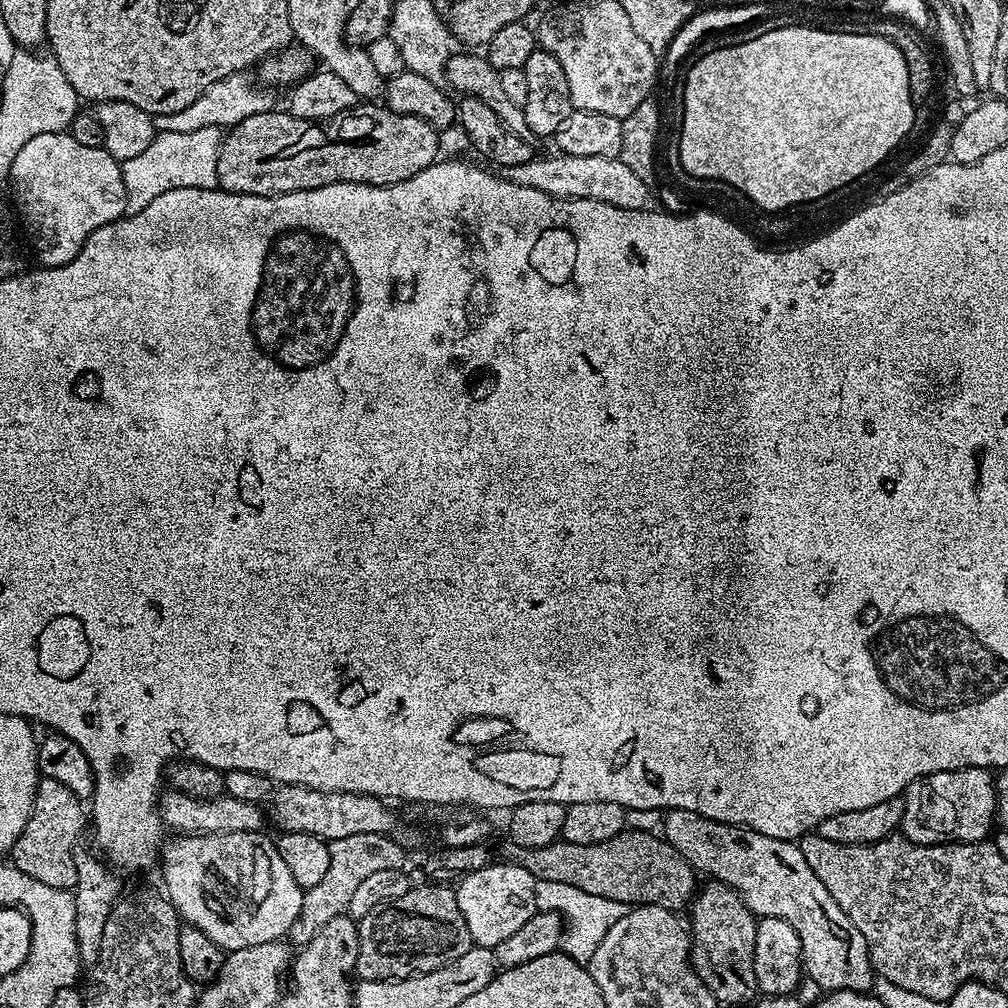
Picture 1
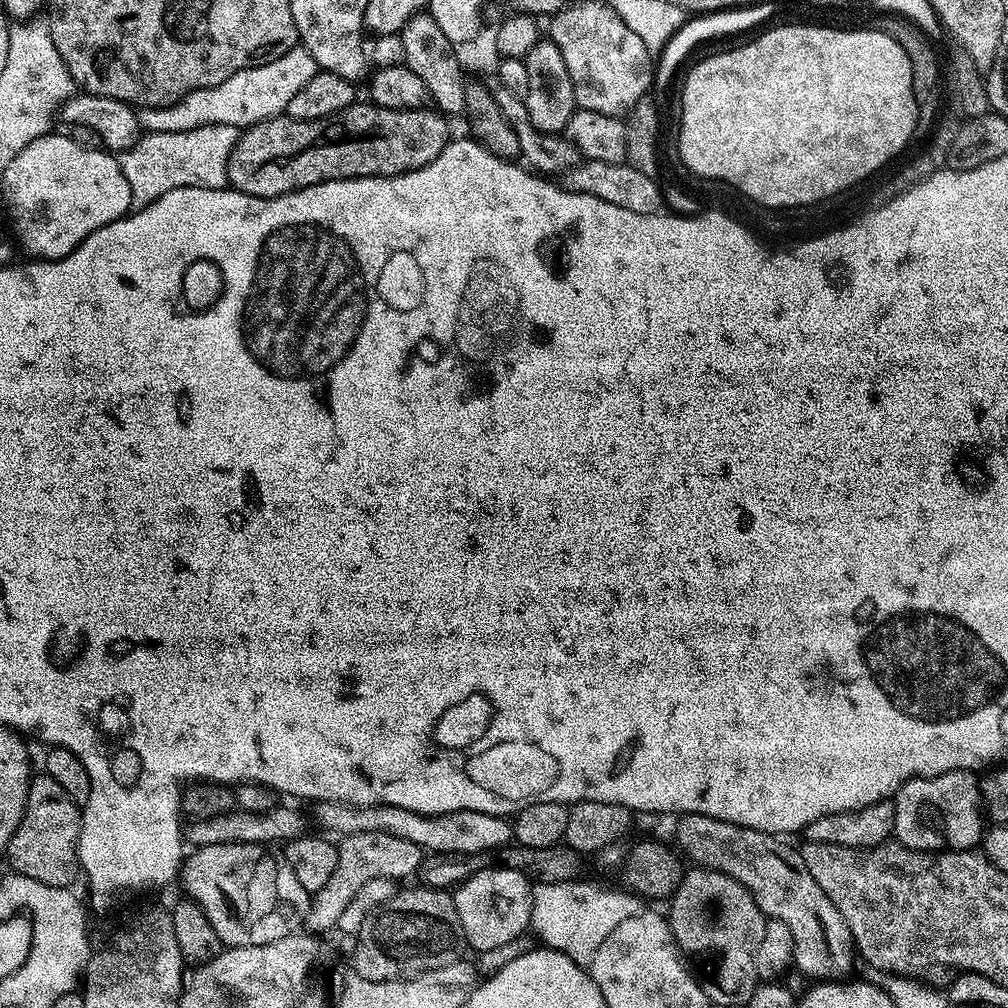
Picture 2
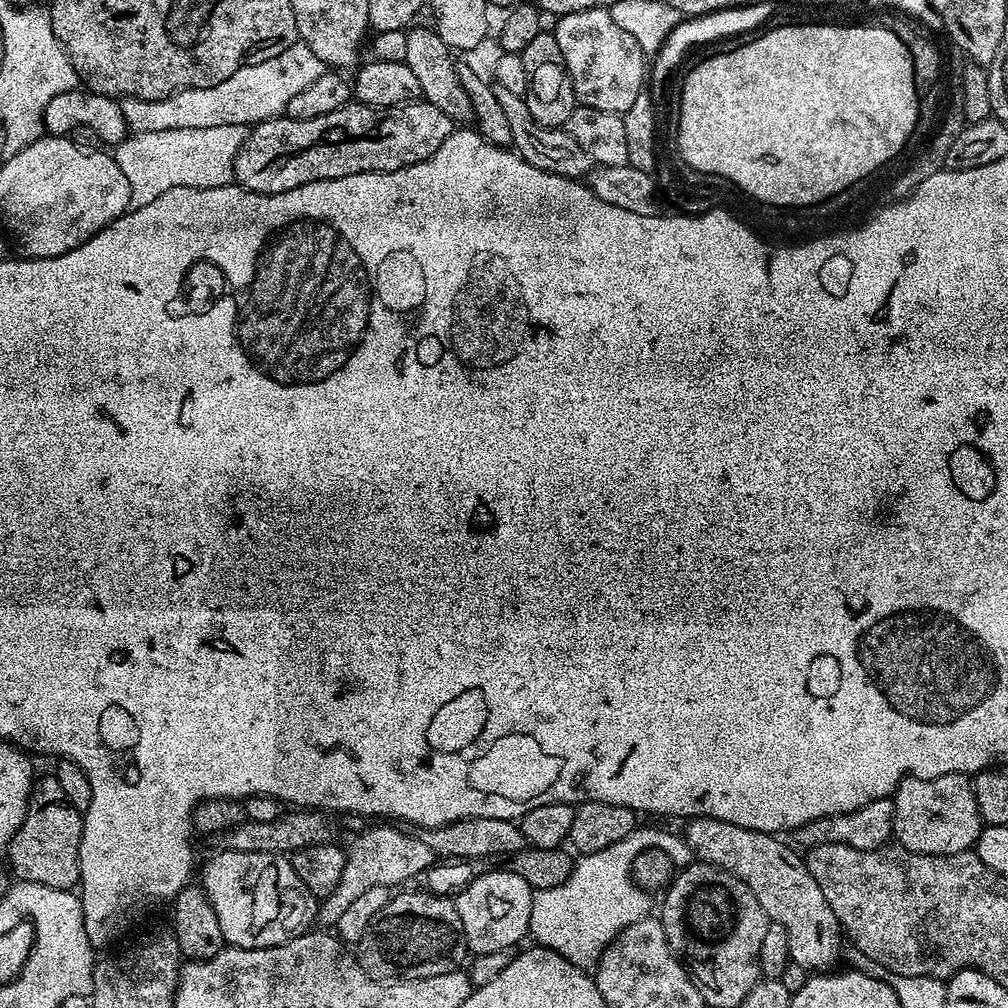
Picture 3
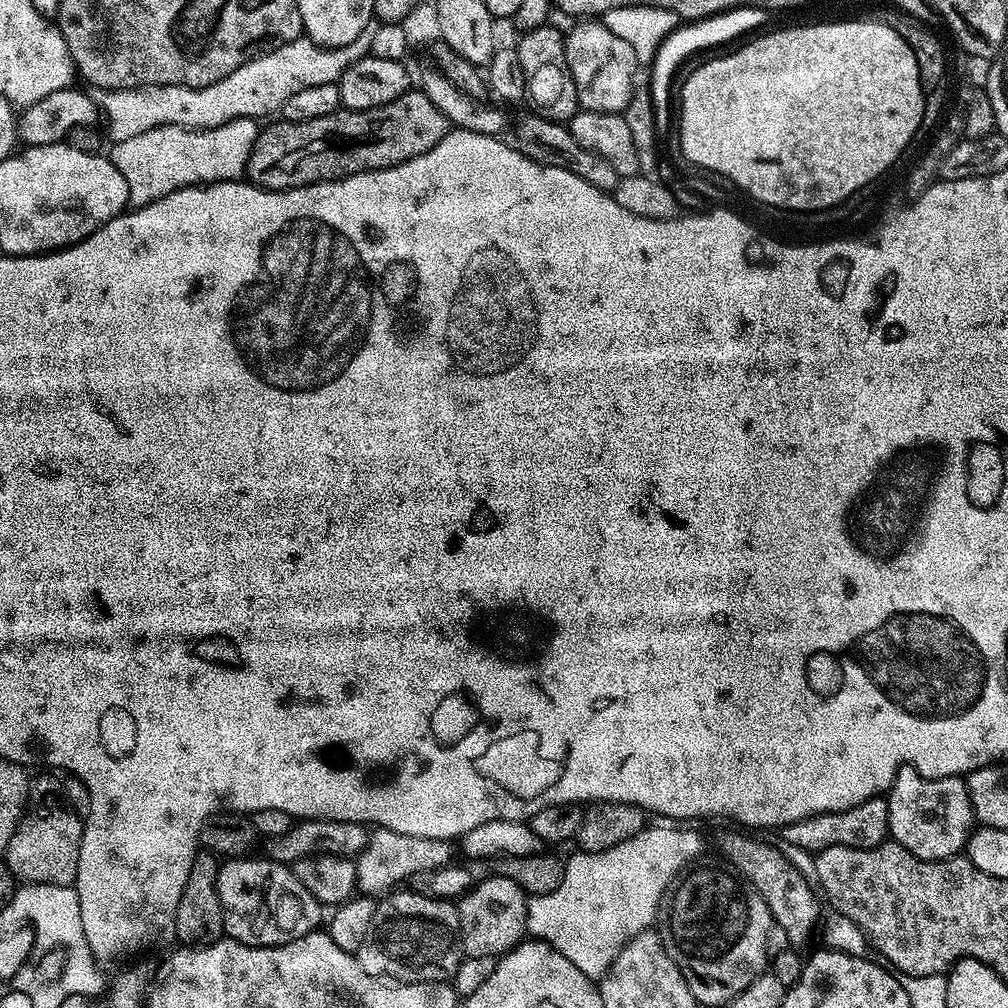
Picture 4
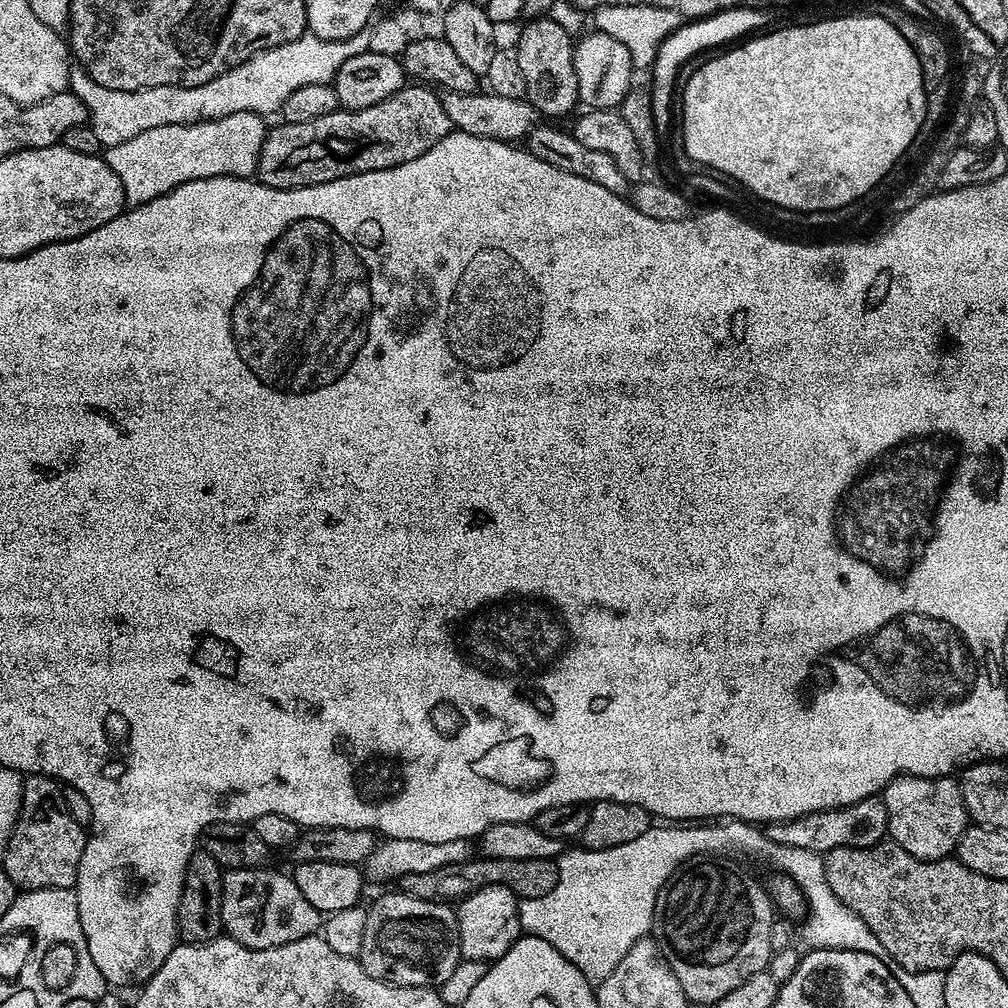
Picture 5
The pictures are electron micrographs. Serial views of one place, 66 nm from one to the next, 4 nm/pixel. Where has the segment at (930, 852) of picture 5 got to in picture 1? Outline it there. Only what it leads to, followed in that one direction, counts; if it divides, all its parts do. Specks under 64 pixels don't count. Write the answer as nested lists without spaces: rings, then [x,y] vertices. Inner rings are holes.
[[[959,768],[922,776],[902,793],[904,813],[899,831],[915,844],[979,844],[989,839],[988,831],[996,820],[996,782],[987,768]]]

